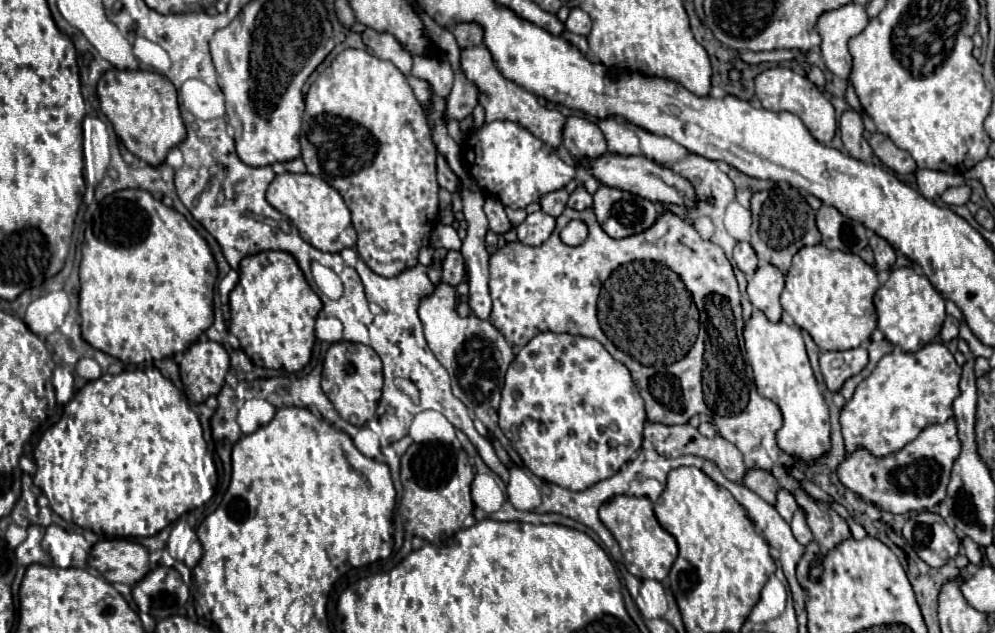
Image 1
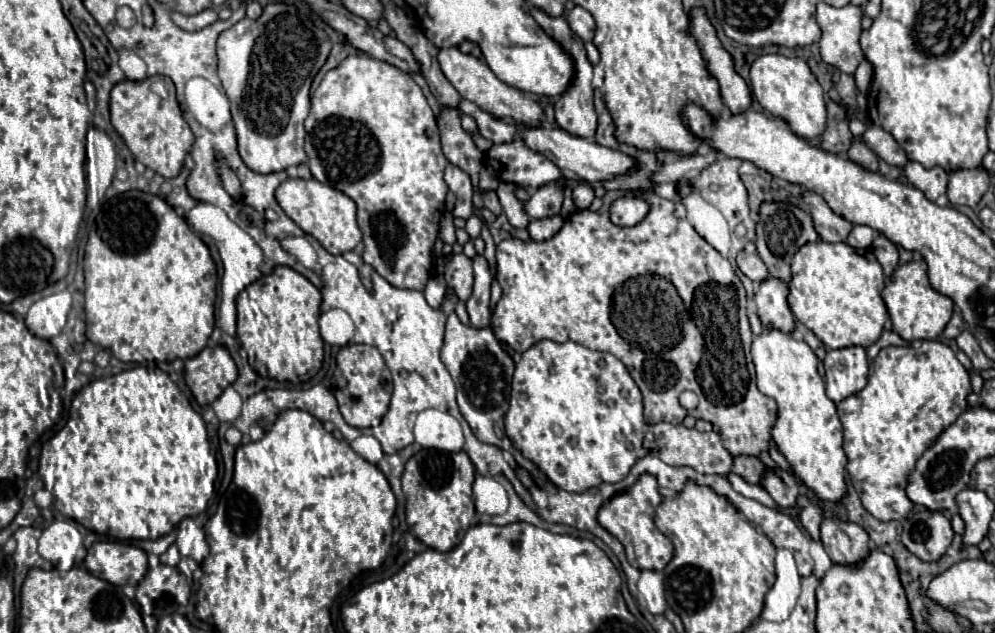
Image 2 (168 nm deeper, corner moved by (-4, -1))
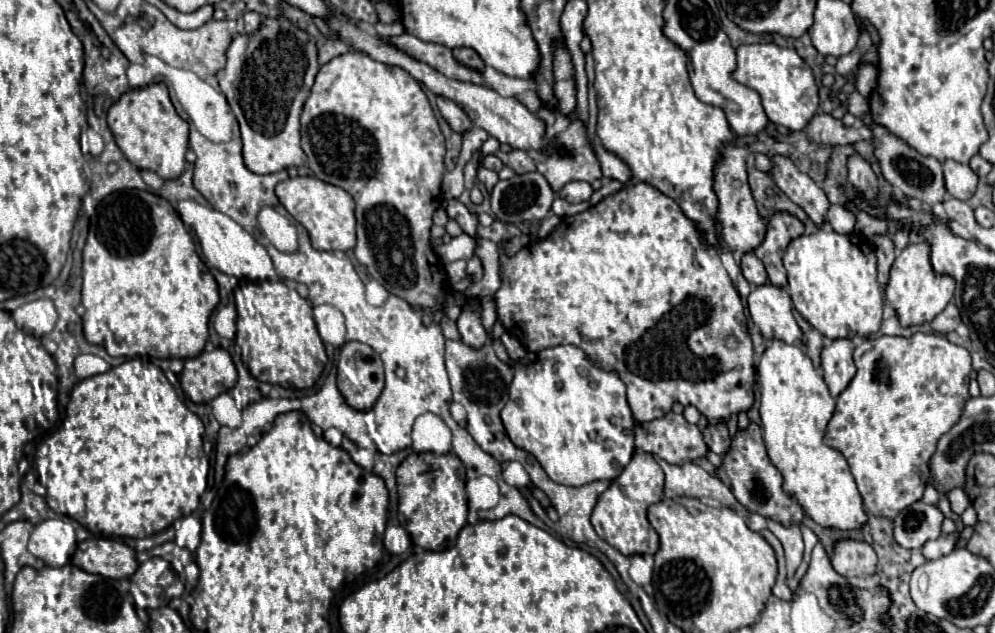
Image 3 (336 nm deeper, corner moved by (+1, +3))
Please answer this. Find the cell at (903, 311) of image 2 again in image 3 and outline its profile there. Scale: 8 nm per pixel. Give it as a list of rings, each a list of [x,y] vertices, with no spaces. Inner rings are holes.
[[[926,242],[922,244],[908,244],[894,260],[890,270],[890,280],[884,290],[886,302],[894,308],[900,324],[904,328],[908,326],[920,326],[926,322],[932,322],[936,314],[940,314],[948,302],[954,296],[954,280],[950,276],[938,276],[934,274],[930,266],[930,248]]]

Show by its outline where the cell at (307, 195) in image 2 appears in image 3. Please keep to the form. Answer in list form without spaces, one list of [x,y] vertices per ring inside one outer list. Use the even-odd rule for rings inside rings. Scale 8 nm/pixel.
[[[296,176],[276,186],[276,196],[288,214],[298,220],[310,234],[310,242],[316,250],[350,250],[356,246],[356,220],[354,200],[338,186],[326,184],[316,176]]]

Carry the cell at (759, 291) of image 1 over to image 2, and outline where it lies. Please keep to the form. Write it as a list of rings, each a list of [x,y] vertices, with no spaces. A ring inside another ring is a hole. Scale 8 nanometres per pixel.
[[[767,278],[761,282],[755,294],[757,314],[763,326],[781,330],[783,334],[791,334],[795,328],[795,318],[787,304],[787,294],[789,286],[777,278]]]

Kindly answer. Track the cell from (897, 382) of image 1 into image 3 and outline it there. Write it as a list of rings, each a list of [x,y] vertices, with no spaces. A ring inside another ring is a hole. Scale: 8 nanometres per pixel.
[[[916,332],[910,338],[868,338],[856,346],[854,362],[858,372],[836,400],[836,410],[828,422],[824,444],[842,452],[842,456],[848,460],[866,510],[874,516],[894,518],[900,510],[922,498],[928,484],[926,464],[936,450],[936,442],[960,420],[962,406],[970,398],[970,354],[966,348],[948,342],[944,336]]]

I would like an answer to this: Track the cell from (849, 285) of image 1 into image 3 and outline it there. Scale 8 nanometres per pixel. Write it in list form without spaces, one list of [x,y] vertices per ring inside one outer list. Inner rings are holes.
[[[836,232],[804,234],[790,242],[784,268],[794,308],[822,336],[854,340],[880,330],[884,300],[876,282],[876,256],[870,246],[856,246],[848,236]]]

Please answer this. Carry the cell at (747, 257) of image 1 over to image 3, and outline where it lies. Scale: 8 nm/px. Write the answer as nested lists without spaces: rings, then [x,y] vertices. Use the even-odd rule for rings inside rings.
[[[752,252],[744,254],[744,258],[742,258],[742,262],[740,262],[740,268],[742,268],[744,278],[746,278],[752,286],[760,286],[760,284],[764,284],[766,278],[768,278],[768,274],[766,274],[766,270],[764,270],[764,264],[762,264]]]

